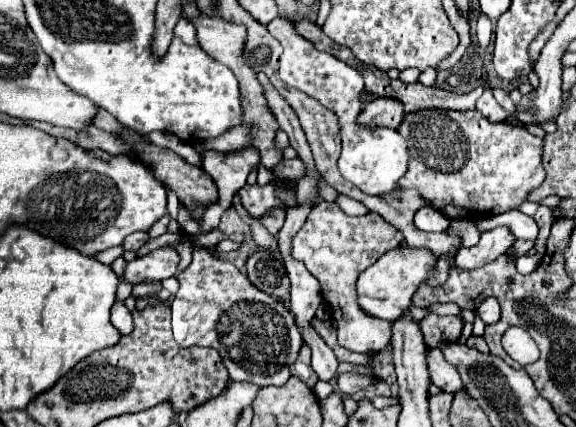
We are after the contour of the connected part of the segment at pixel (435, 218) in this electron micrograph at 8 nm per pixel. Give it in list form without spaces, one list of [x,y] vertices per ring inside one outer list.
[[[422,206],[420,210],[416,210],[414,214],[414,224],[420,230],[428,230],[428,232],[446,232],[450,226],[450,220],[440,214],[434,206]]]

